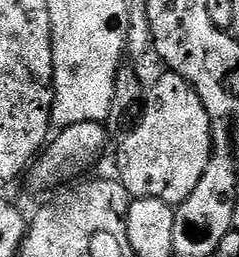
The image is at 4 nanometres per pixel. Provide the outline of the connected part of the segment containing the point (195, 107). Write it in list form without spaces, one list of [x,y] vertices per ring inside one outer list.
[[[163,73],[163,76],[152,87],[150,84],[145,95],[141,116],[143,120],[122,136],[123,144],[120,145],[119,152],[115,155],[115,163],[119,166],[117,178],[132,200],[156,199],[172,205],[184,203],[189,193],[197,189],[197,181],[201,181],[205,173],[205,165],[209,165],[211,156],[209,113],[205,113],[205,105],[201,105],[201,97],[197,97],[189,81],[185,81],[180,75],[174,73]]]

